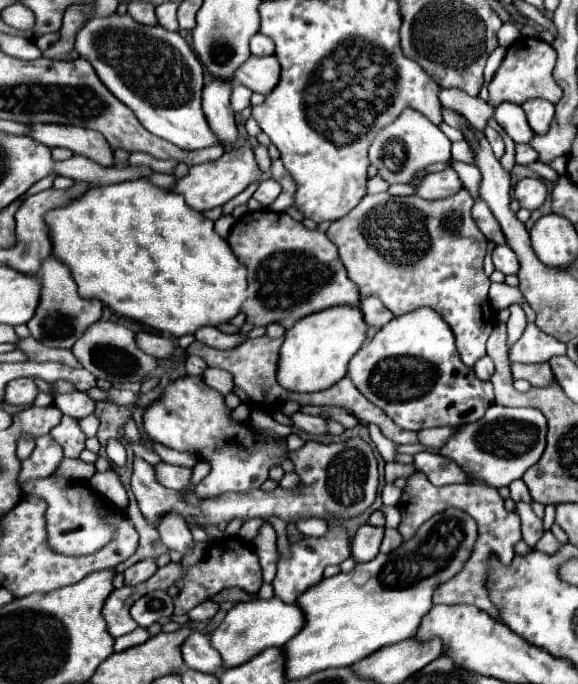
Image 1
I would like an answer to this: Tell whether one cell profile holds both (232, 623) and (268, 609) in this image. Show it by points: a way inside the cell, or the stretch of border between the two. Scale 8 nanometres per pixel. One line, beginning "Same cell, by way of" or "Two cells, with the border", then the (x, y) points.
Same cell, by way of (249, 613)

